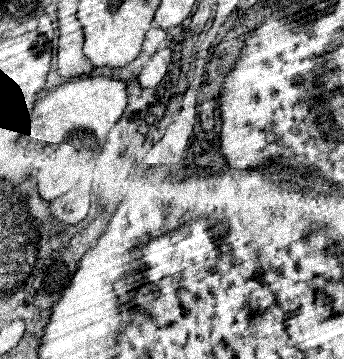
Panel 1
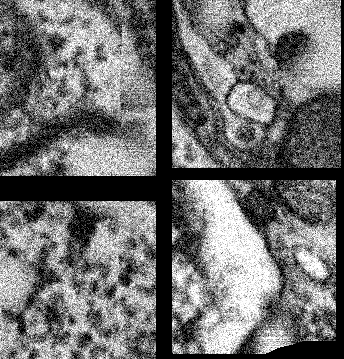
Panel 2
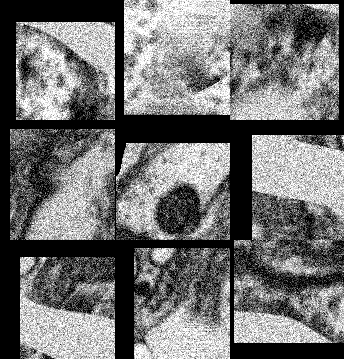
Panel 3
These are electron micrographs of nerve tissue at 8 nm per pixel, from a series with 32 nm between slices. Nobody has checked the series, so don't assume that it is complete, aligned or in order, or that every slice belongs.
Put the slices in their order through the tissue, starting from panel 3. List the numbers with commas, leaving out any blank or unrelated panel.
3, 1, 2

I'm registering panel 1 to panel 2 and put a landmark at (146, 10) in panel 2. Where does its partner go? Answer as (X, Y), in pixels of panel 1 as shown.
(212, 85)

